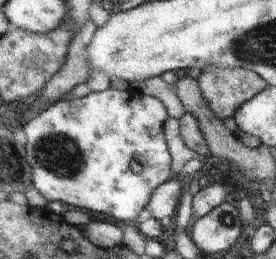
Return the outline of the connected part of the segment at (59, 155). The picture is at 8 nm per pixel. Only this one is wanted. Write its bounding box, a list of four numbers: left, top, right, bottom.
[22,86,175,224]

